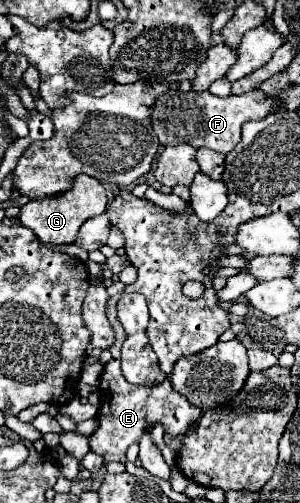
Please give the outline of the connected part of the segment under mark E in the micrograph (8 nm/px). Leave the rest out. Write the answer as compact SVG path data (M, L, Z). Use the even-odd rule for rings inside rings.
M119 295L111 297L107 302L108 321L116 333L116 341L112 345L112 359L104 365L104 371L100 375L100 407L98 407L98 429L88 437L90 449L98 453L106 463L108 461L126 461L126 449L130 443L140 441L140 437L153 429L156 423L161 423L165 433L184 433L188 431L190 423L200 417L200 409L188 403L180 393L172 391L168 381L162 381L154 387L144 387L144 385L134 385L128 383L122 375L121 369L121 348L124 343L124 328L117 318L117 302Z

